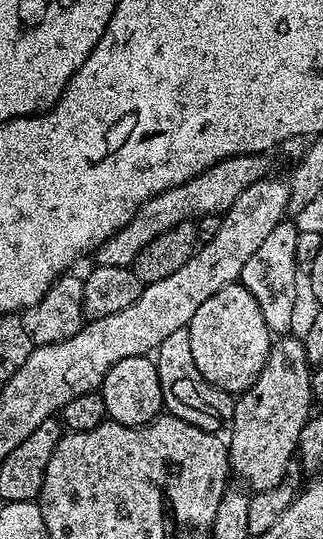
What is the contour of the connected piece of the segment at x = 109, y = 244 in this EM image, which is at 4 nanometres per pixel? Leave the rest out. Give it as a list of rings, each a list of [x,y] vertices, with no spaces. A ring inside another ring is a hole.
[[[238,154],[230,158],[224,158],[220,162],[215,162],[209,170],[202,172],[197,178],[178,184],[174,188],[146,200],[140,205],[138,212],[134,212],[132,219],[118,233],[103,239],[100,245],[96,247],[94,251],[95,265],[131,267],[132,261],[138,256],[138,252],[142,248],[146,248],[146,244],[150,244],[150,240],[162,236],[162,232],[168,232],[172,226],[177,226],[183,222],[192,222],[204,214],[219,214],[221,216],[227,214],[228,209],[234,204],[234,200],[238,196],[242,196],[242,192],[246,192],[246,188],[250,188],[250,184],[269,177],[270,170],[268,170],[266,159],[267,157],[264,154]]]

